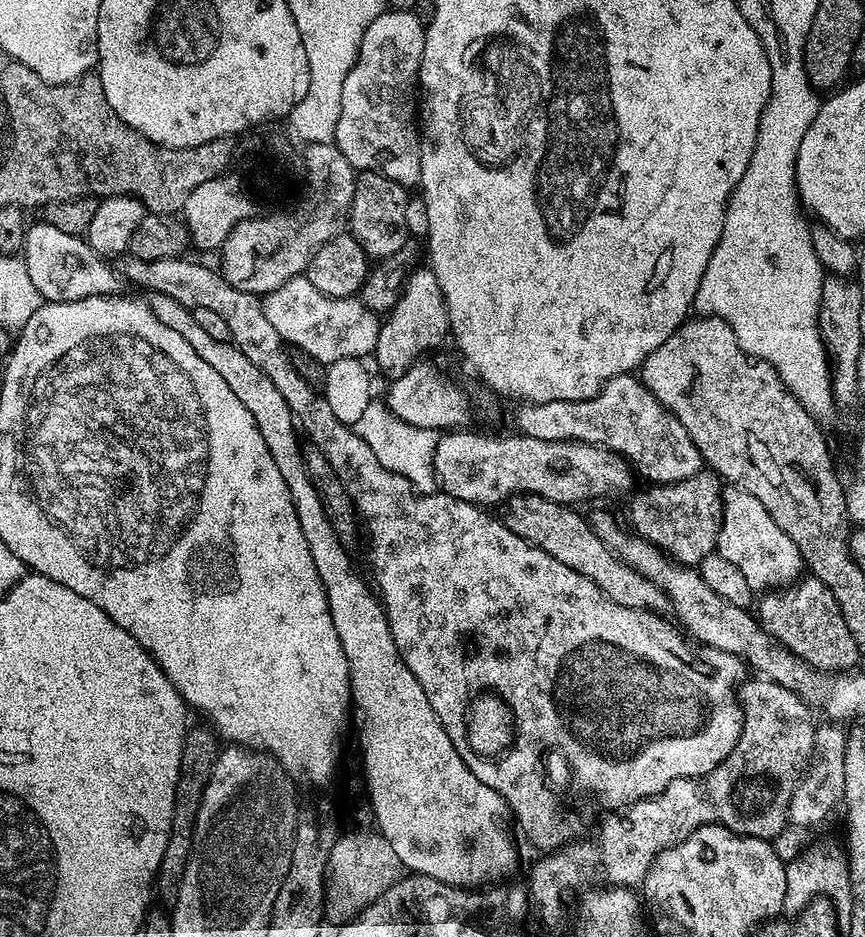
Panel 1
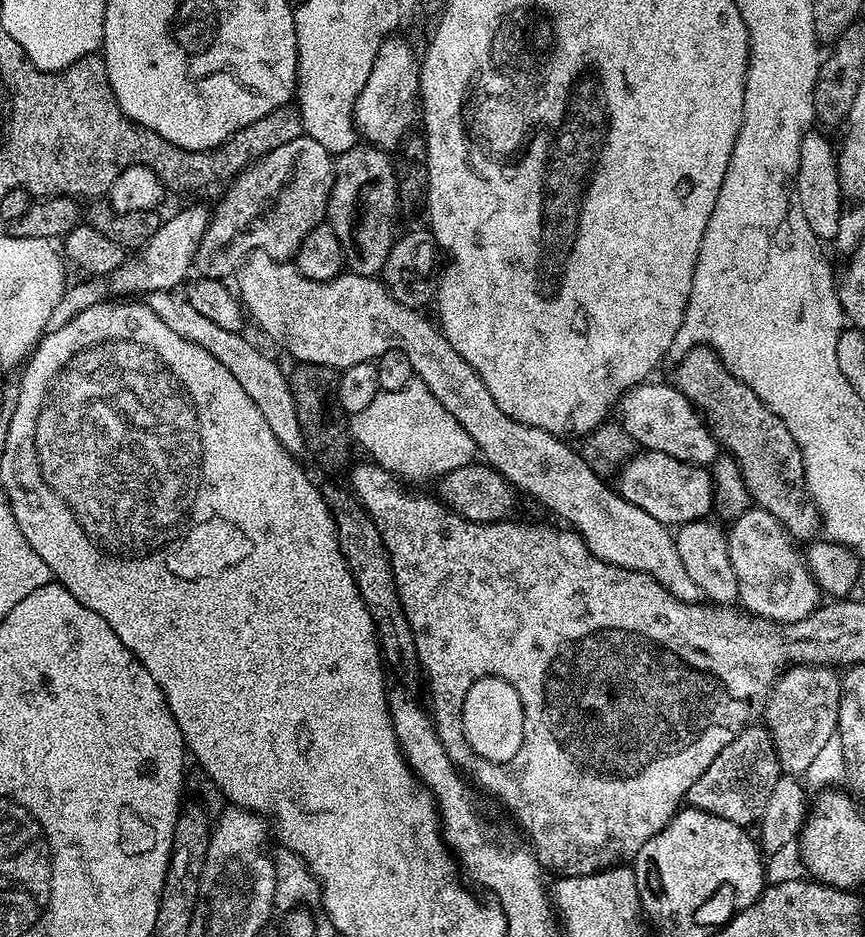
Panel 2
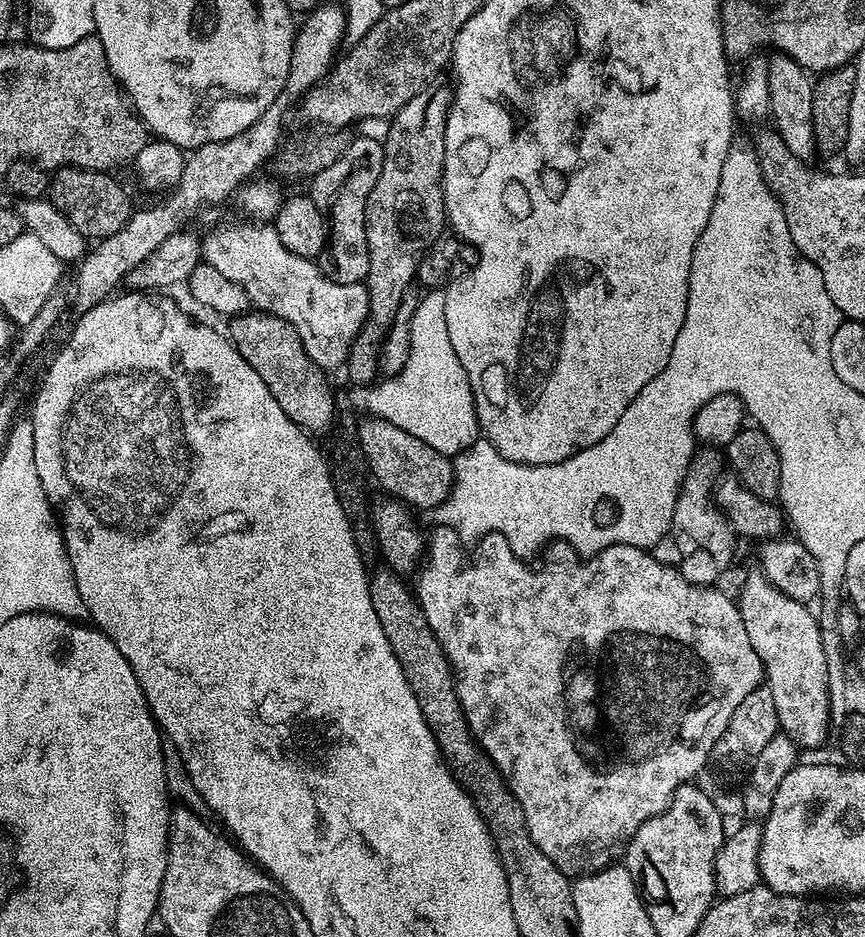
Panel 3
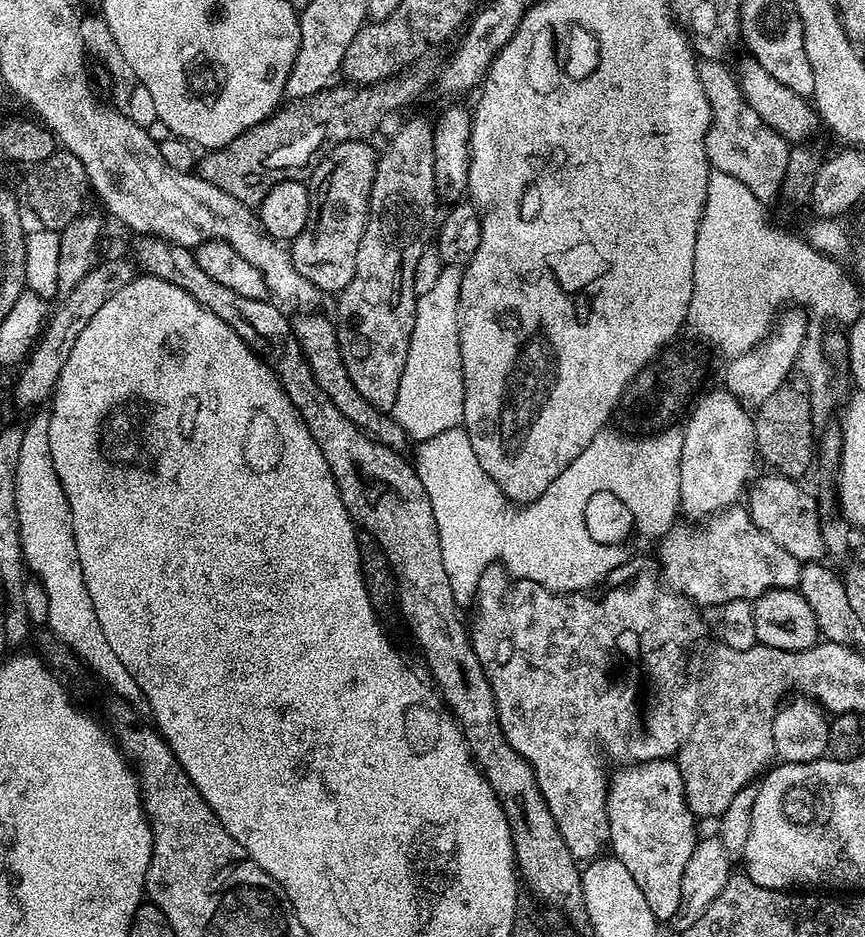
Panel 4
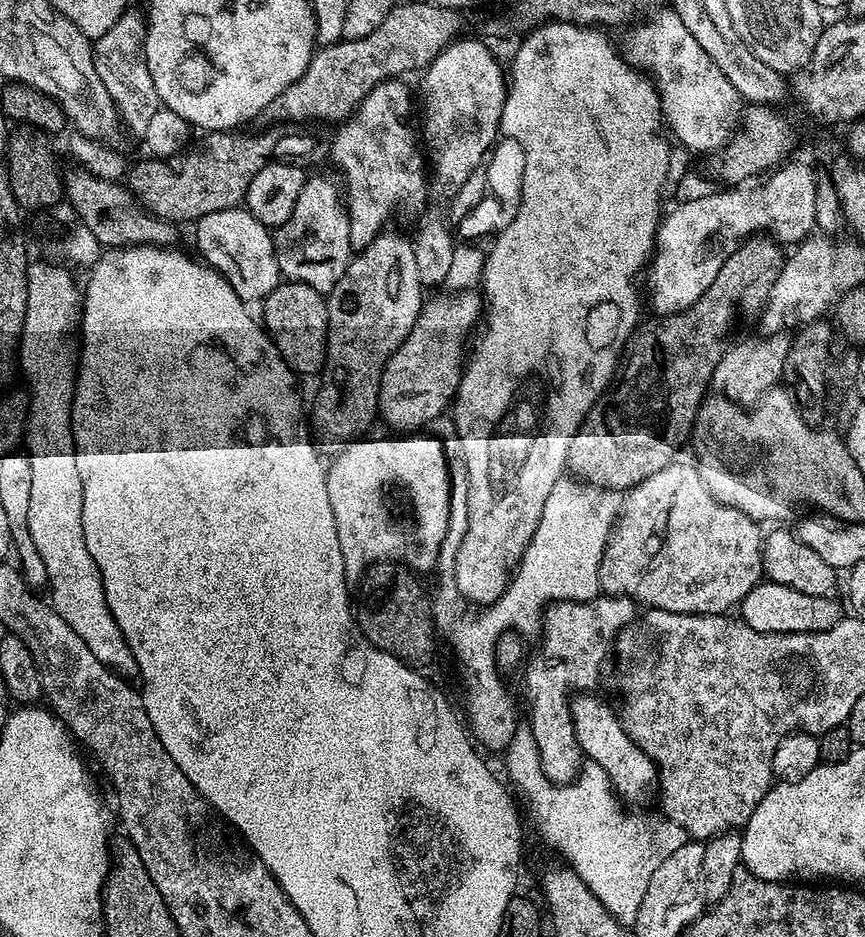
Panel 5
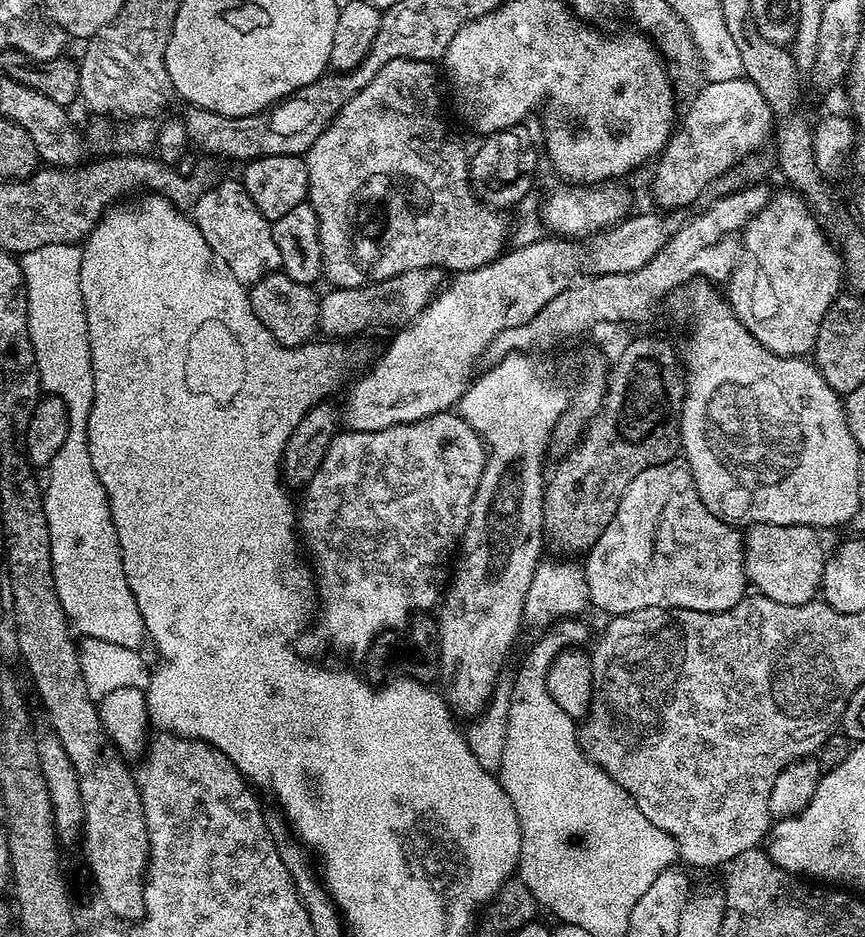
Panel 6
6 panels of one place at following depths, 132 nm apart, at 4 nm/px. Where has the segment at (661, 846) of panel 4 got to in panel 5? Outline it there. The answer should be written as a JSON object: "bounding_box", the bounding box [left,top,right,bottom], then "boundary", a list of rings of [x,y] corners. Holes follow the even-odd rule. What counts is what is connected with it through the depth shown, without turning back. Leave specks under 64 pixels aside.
{"bounding_box":[570,694,658,810],"boundary":[[[576,694],[571,697],[570,707],[574,722],[574,738],[581,753],[591,763],[602,766],[612,783],[612,789],[625,805],[633,804],[633,809],[644,810],[648,803],[658,796],[658,773],[655,762],[626,734],[620,725],[615,707],[603,704],[596,694]]]}

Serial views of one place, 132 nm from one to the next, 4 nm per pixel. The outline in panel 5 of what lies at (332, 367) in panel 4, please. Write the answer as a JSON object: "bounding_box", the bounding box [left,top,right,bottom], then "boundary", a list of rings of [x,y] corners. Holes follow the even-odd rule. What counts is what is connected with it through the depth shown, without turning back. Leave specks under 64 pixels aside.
{"bounding_box":[262,282,328,377],"boundary":[[[281,282],[262,301],[262,308],[262,327],[279,350],[281,358],[301,377],[315,377],[323,369],[324,361],[328,358],[327,299],[318,290],[305,284]]]}

